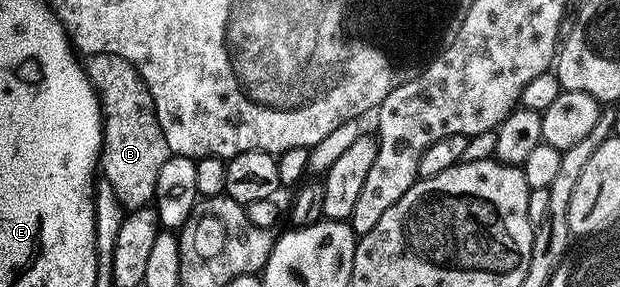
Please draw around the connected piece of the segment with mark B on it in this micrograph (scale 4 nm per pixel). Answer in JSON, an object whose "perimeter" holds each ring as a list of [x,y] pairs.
{"perimeter":[[[103,54],[91,65],[89,83],[101,102],[103,117],[103,143],[99,161],[103,180],[105,176],[125,210],[152,205],[157,194],[159,170],[163,170],[163,162],[167,162],[171,155],[161,133],[157,114],[149,109],[149,104],[145,104],[145,92],[141,92],[141,84],[137,84],[136,76],[130,72],[129,66]]]}

